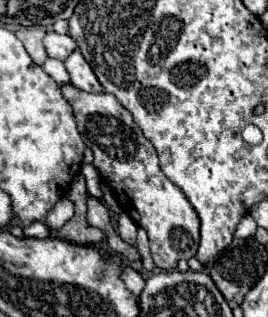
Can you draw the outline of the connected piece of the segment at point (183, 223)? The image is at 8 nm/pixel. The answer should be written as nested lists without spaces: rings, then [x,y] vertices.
[[[66,83],[60,85],[64,99],[68,99],[76,113],[80,137],[94,153],[94,167],[102,181],[114,191],[120,207],[148,233],[154,265],[164,271],[176,269],[180,259],[190,259],[198,251],[200,243],[200,219],[186,195],[164,177],[158,155],[152,143],[144,137],[134,123],[130,111],[126,111],[118,99],[110,93],[86,93]]]

